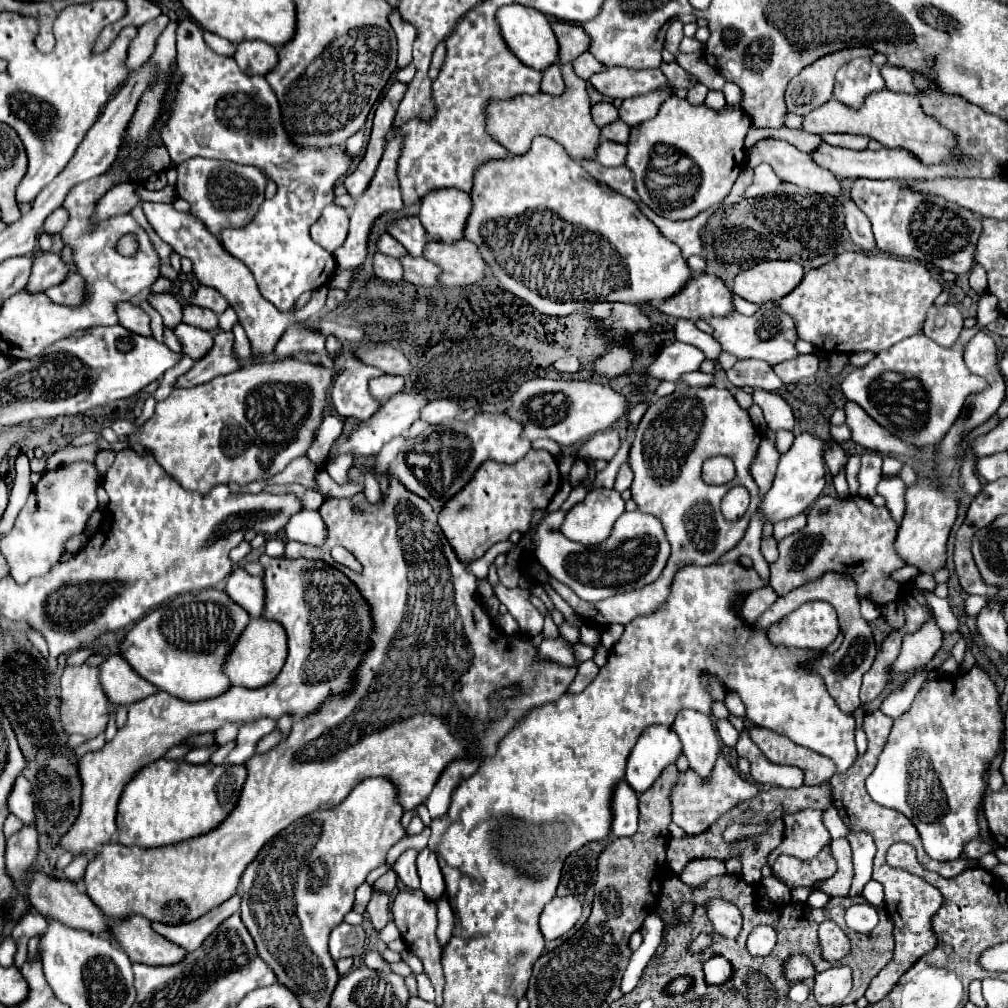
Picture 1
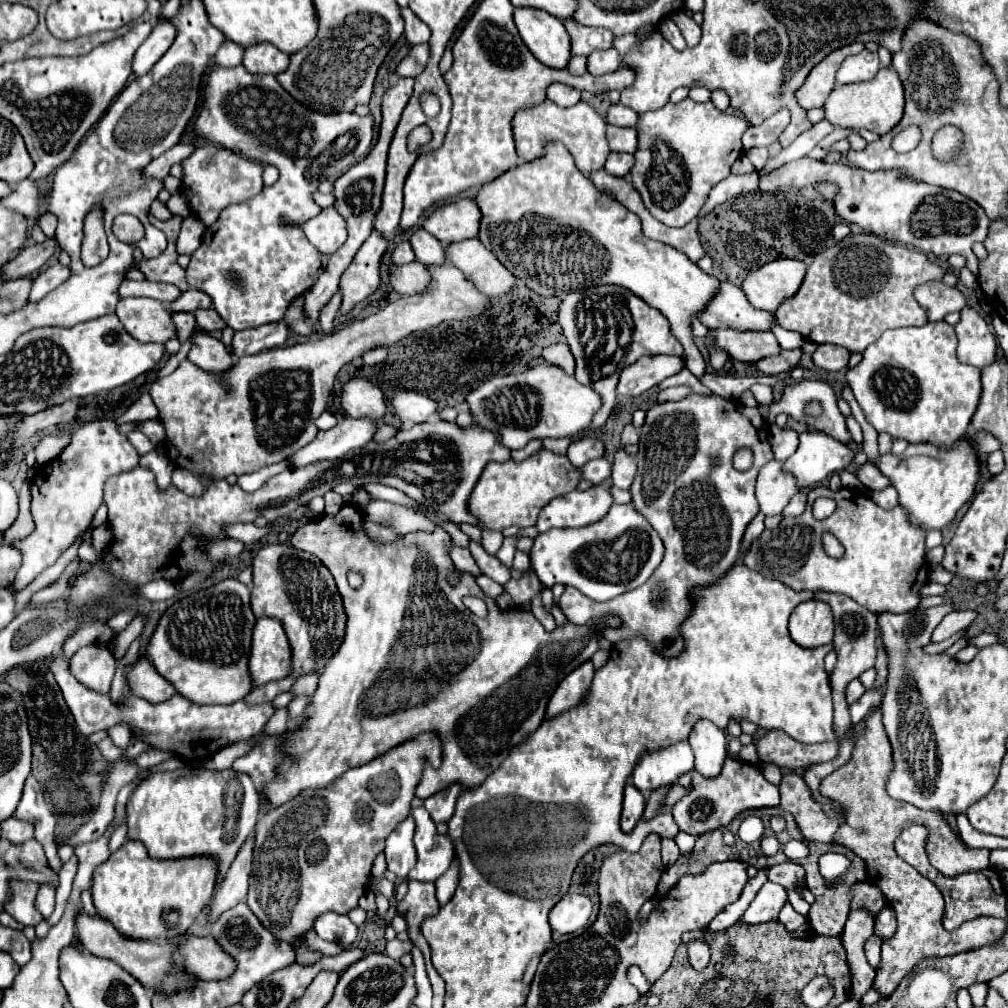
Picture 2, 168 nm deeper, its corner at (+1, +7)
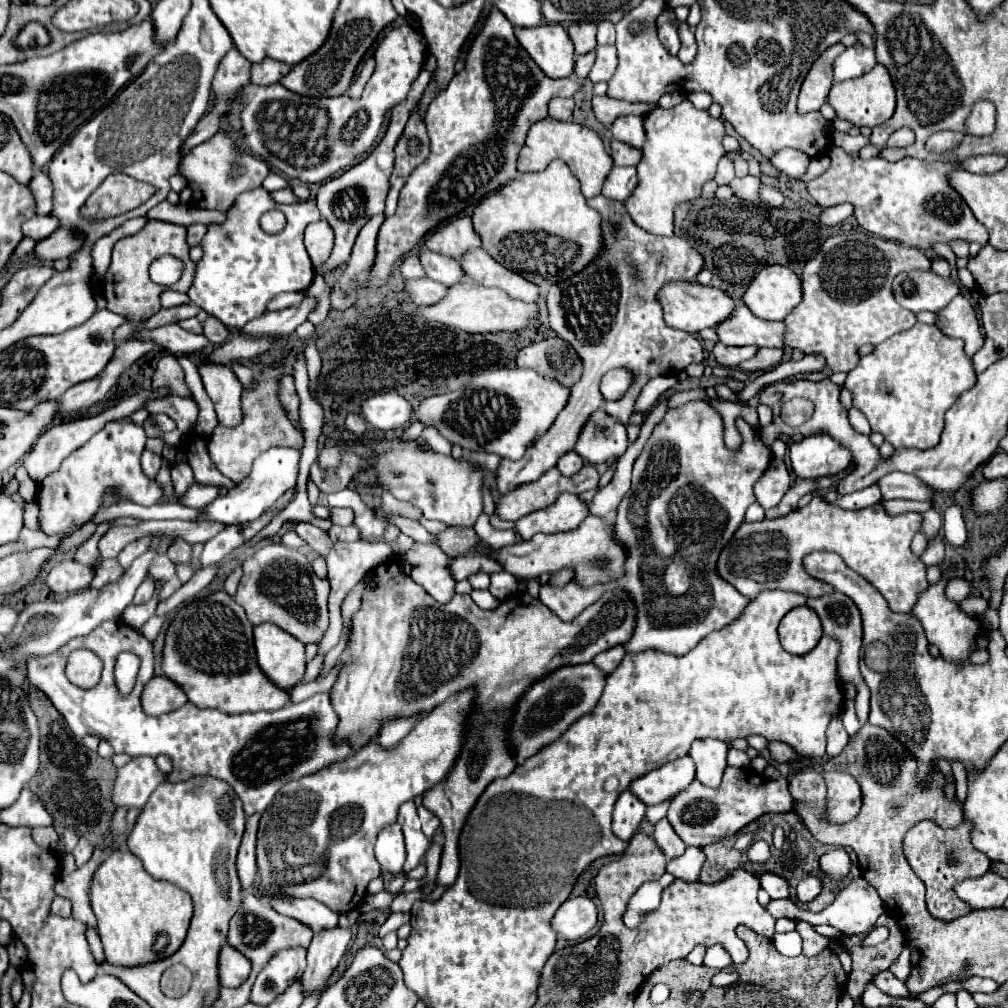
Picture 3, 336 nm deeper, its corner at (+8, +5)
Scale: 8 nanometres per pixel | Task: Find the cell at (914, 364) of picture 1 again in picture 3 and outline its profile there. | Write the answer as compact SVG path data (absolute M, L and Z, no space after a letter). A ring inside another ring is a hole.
M916 323L908 331L900 331L886 339L884 343L876 345L874 351L866 357L860 357L858 365L848 373L844 387L852 393L852 405L858 407L872 431L884 435L888 443L898 447L916 447L916 449L930 449L938 443L940 433L944 429L944 415L956 403L956 399L972 389L976 383L976 373L970 359L964 355L964 347L960 339L950 339L942 335L936 325Z

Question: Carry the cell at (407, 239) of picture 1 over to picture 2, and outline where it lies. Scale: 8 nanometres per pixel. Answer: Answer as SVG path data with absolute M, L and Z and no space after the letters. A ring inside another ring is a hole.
M417 229L411 235L411 247L417 255L417 261L421 261L423 265L445 265L447 255L445 255L445 247L425 229Z

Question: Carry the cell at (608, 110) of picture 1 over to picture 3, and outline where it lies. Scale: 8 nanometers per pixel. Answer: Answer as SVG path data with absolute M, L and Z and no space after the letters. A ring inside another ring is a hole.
M638 115L618 117L610 125L610 131L612 131L614 139L624 141L636 149L640 149L644 143L644 123L642 123L642 117L638 117Z

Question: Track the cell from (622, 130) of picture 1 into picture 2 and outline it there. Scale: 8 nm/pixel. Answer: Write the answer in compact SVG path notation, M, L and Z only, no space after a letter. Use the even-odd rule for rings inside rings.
M607 125L609 147L615 153L635 153L637 151L637 131L629 127L613 127Z

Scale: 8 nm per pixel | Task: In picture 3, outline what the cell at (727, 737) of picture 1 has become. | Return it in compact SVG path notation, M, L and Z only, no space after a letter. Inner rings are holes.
M730 749L728 751L728 765L730 767L748 767L750 759L744 751L738 751L738 749Z

